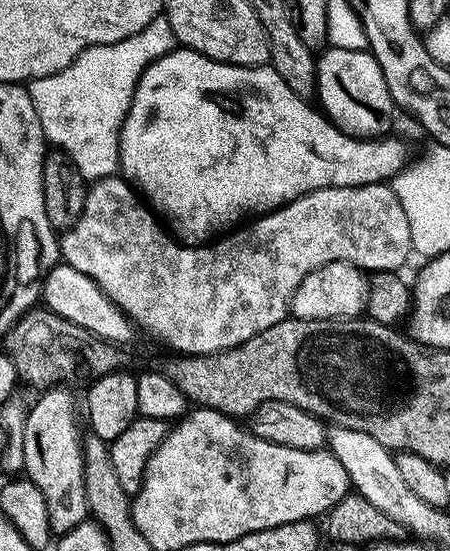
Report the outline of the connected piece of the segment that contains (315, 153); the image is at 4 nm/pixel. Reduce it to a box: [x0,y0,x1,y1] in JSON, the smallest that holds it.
[119,47,409,247]

